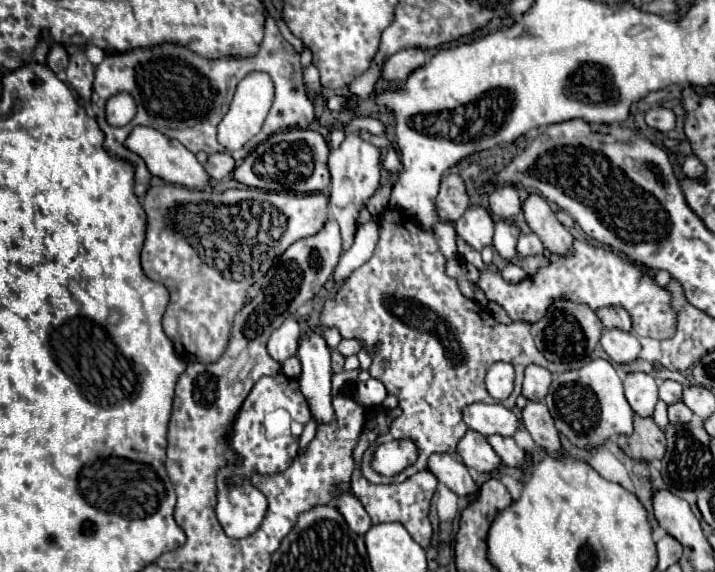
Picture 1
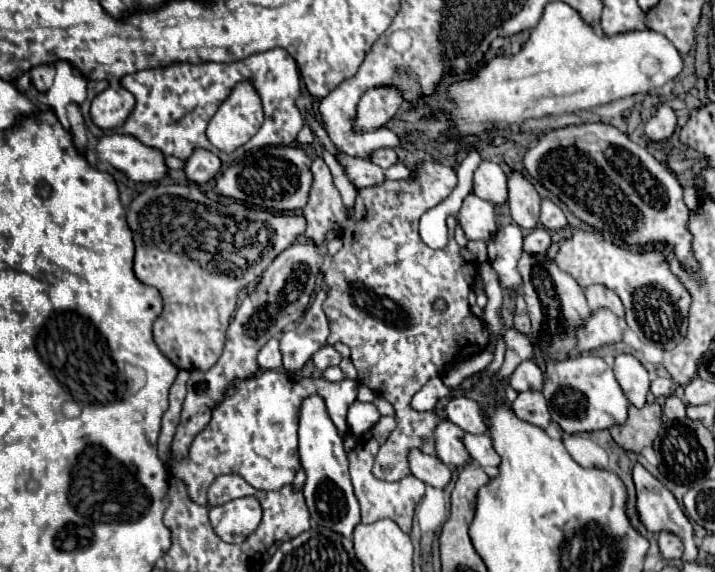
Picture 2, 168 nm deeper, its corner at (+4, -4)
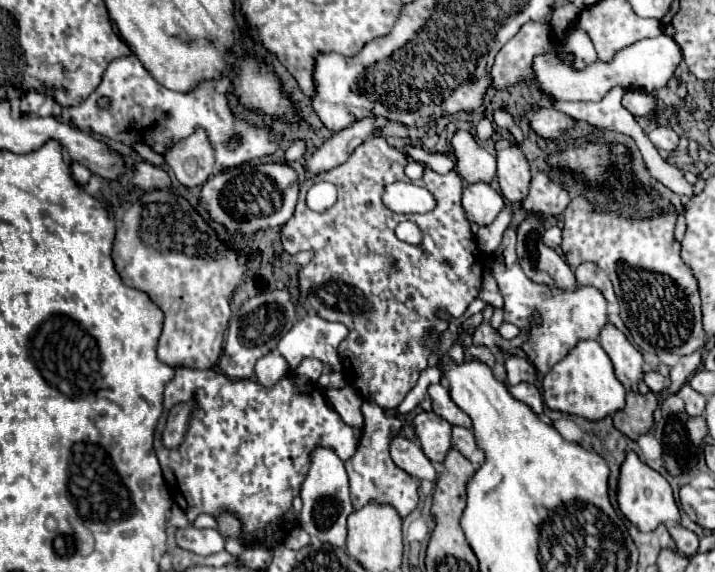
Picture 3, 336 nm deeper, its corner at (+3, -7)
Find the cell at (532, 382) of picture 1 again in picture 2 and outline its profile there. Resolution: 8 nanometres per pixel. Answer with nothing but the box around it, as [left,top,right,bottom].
[508,360,544,392]

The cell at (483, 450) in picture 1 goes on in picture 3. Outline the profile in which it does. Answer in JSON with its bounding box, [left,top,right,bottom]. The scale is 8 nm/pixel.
[415,411,451,463]

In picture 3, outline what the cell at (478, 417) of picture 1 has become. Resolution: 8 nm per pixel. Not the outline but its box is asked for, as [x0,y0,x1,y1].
[429,383,473,429]

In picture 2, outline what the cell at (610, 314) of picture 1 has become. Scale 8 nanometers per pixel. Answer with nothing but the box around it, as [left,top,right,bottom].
[584,284,624,318]

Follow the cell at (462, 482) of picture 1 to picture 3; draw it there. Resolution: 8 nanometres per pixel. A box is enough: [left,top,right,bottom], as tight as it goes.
[391,435,437,481]

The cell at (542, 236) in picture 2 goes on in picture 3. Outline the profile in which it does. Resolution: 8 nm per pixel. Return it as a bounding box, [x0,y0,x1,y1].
[543,225,561,249]

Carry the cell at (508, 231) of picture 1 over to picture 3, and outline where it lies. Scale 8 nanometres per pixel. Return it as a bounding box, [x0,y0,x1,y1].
[493,227,607,373]

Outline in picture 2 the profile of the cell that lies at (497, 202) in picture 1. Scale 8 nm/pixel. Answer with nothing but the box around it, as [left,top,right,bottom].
[474,160,508,206]

